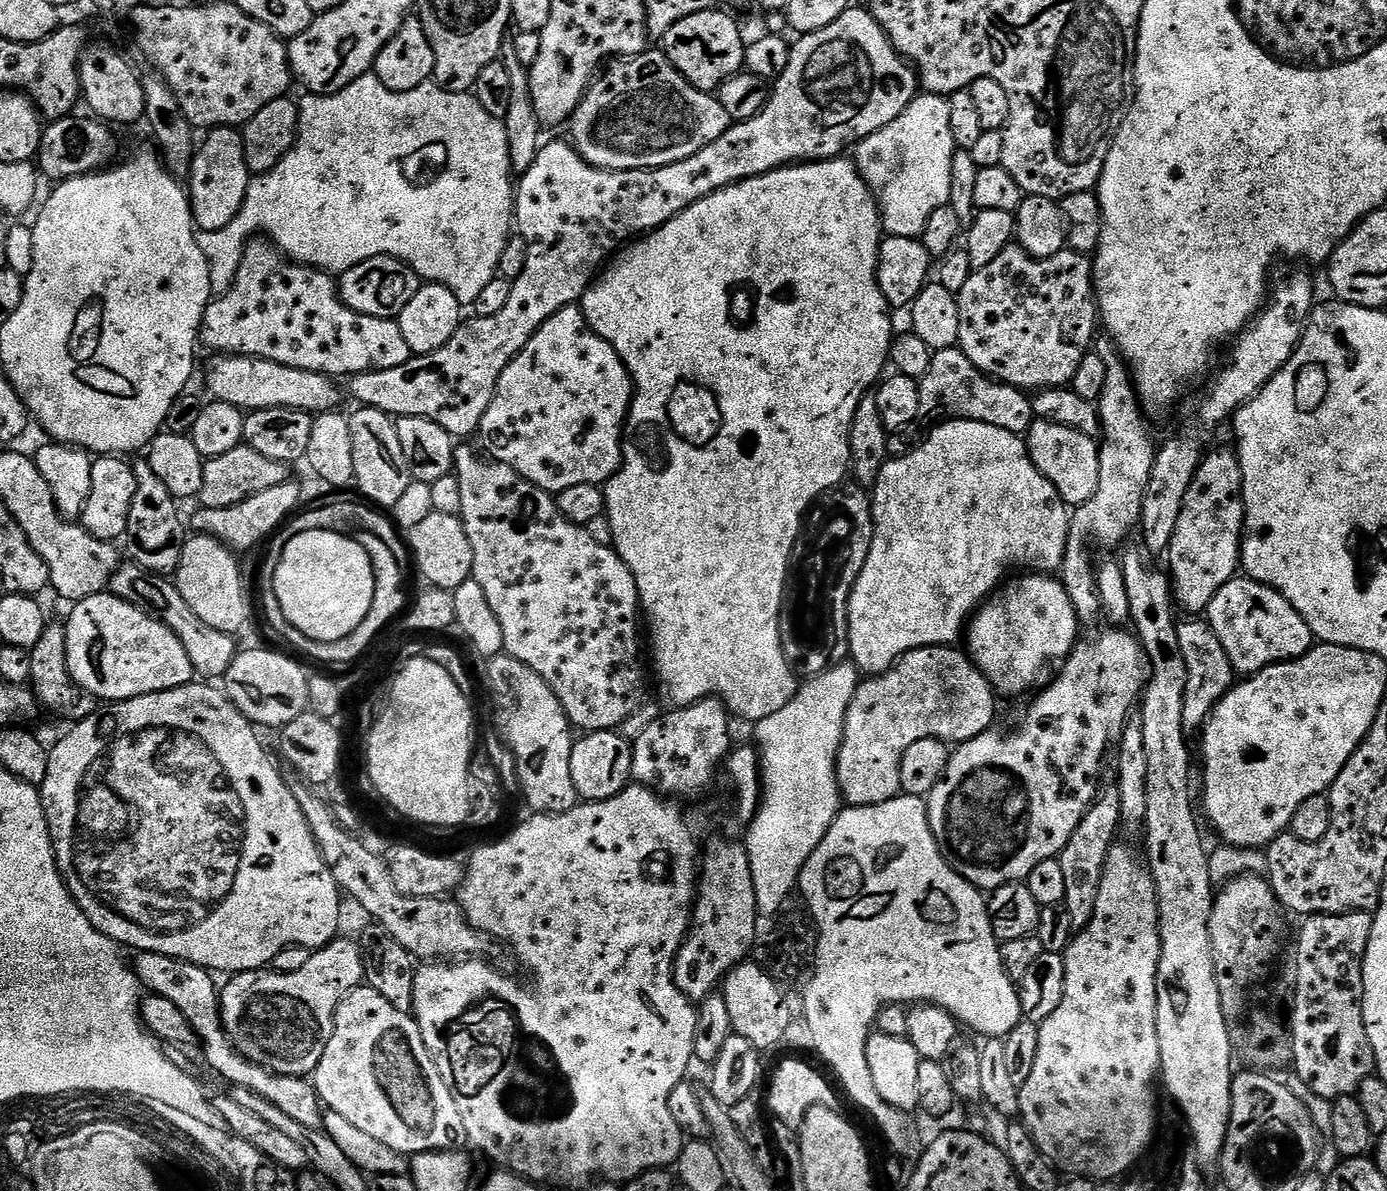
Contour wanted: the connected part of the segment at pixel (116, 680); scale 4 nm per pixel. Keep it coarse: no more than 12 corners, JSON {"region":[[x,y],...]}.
{"region":[[105,590],[66,619],[74,682],[100,702],[193,683],[186,646]]}

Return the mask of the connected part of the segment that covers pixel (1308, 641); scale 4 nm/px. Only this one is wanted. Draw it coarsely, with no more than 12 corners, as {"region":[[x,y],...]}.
{"region":[[1234,578],[1206,619],[1244,678],[1314,646],[1269,584]]}

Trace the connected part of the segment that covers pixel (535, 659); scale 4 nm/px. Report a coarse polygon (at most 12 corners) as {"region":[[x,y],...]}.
{"region":[[456,444],[472,579],[573,729],[645,703],[634,574]]}

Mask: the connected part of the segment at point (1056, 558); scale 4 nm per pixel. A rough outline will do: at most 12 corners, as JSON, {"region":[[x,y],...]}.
{"region":[[937,423],[882,466],[848,599],[864,674],[955,645],[1069,505],[1017,433]]}

